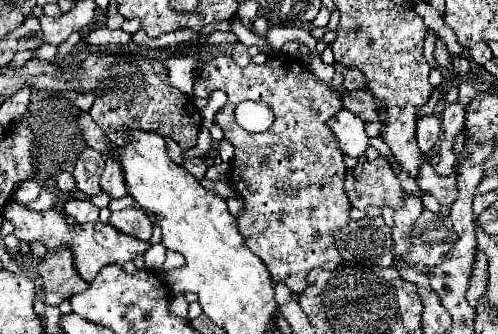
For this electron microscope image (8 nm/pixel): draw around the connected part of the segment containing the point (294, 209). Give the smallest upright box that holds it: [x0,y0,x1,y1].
[194,55,350,293]

